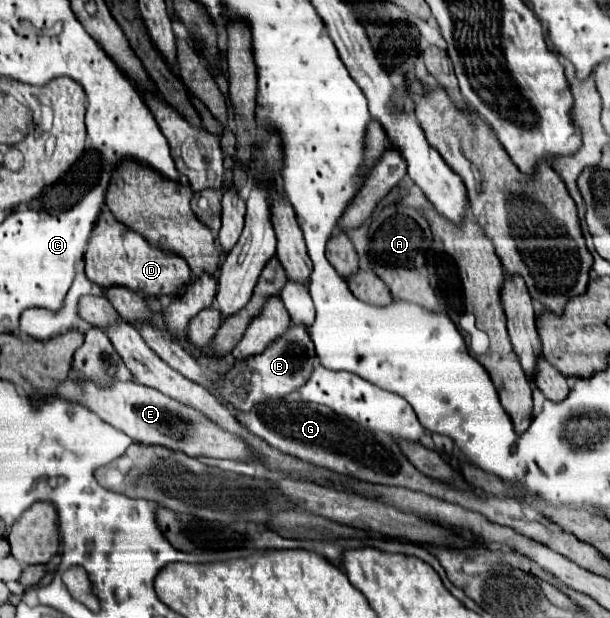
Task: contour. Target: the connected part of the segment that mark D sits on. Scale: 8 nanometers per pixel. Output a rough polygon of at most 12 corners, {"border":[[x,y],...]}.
{"border":[[106,207],[92,229],[86,277],[150,295],[192,277]]}

